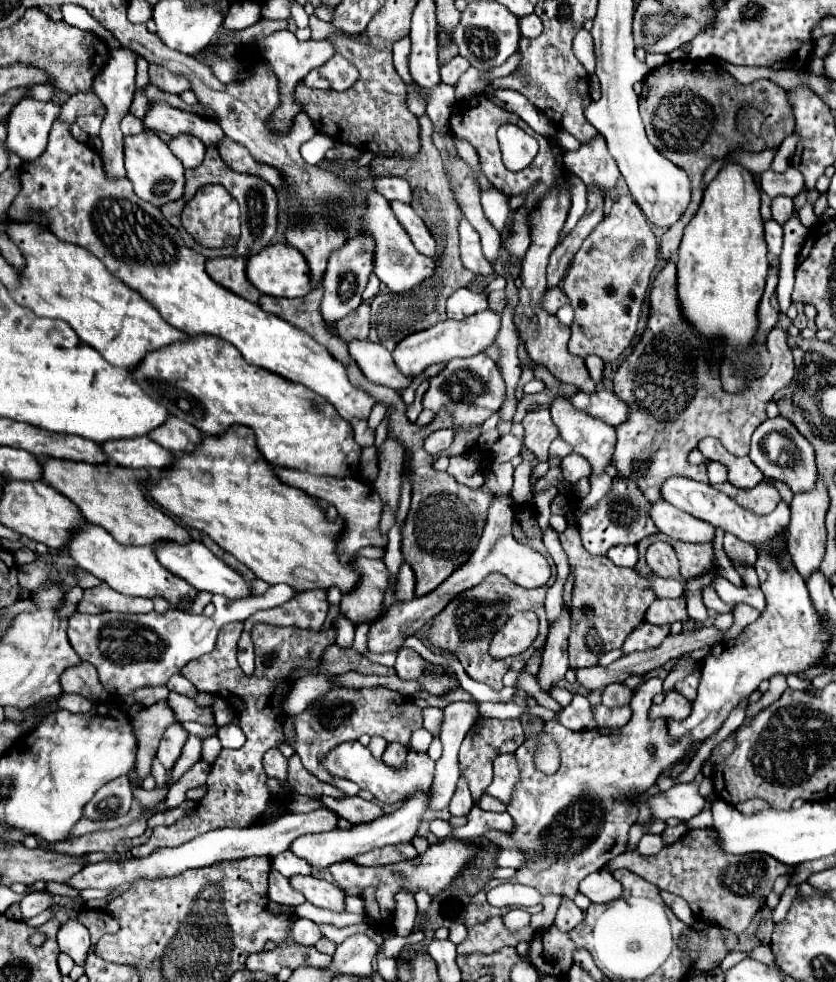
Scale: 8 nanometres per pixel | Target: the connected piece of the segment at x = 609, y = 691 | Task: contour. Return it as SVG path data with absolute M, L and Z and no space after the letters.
M611 683L609 687L603 689L603 695L601 695L601 703L605 707L623 707L629 703L633 691L627 689L625 685L621 683Z

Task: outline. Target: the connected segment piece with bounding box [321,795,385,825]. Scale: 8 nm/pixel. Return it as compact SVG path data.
M323 795L321 797L323 805L329 807L331 811L335 811L339 817L347 819L349 823L357 825L357 823L367 823L367 821L373 821L381 815L385 815L385 811L373 803L373 801L365 801L361 797L345 797L345 799L333 799L333 797L327 797Z

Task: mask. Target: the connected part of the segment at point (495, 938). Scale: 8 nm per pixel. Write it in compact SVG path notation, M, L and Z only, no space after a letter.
M501 917L487 919L485 923L479 923L469 929L469 935L463 943L457 945L459 955L473 955L473 953L497 953L503 947L515 947L519 941L529 941L533 935L531 927L521 929L519 933L511 933Z

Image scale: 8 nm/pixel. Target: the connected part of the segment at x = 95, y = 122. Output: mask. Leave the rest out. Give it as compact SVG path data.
M85 115L85 117L79 117L77 119L77 125L89 133L91 137L97 137L99 131L101 131L101 123L103 123L103 117L97 117L97 115Z

